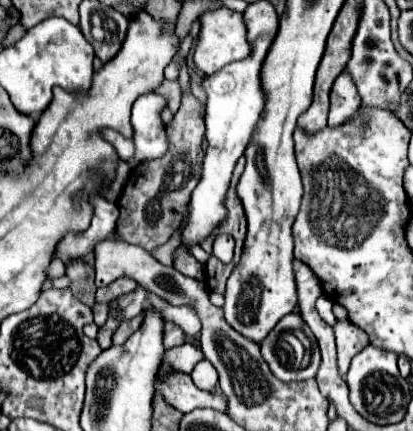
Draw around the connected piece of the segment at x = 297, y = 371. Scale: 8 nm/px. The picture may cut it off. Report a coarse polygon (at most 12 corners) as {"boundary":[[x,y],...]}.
{"boundary":[[298,312],[286,314],[260,344],[270,370],[282,382],[314,378],[320,352],[298,362],[296,330],[312,332]]}

